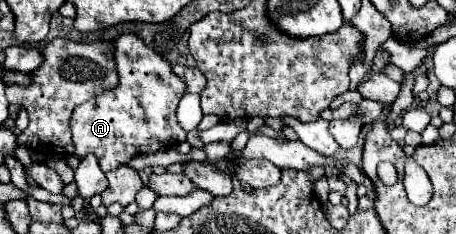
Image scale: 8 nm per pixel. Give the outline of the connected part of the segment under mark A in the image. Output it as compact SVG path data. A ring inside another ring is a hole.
M125 33L115 39L113 47L119 87L115 91L105 91L105 95L99 95L97 99L81 103L71 117L75 157L83 159L93 153L105 173L137 155L155 153L183 143L187 135L175 117L185 83L171 71L171 65L141 43L141 39L133 33Z

